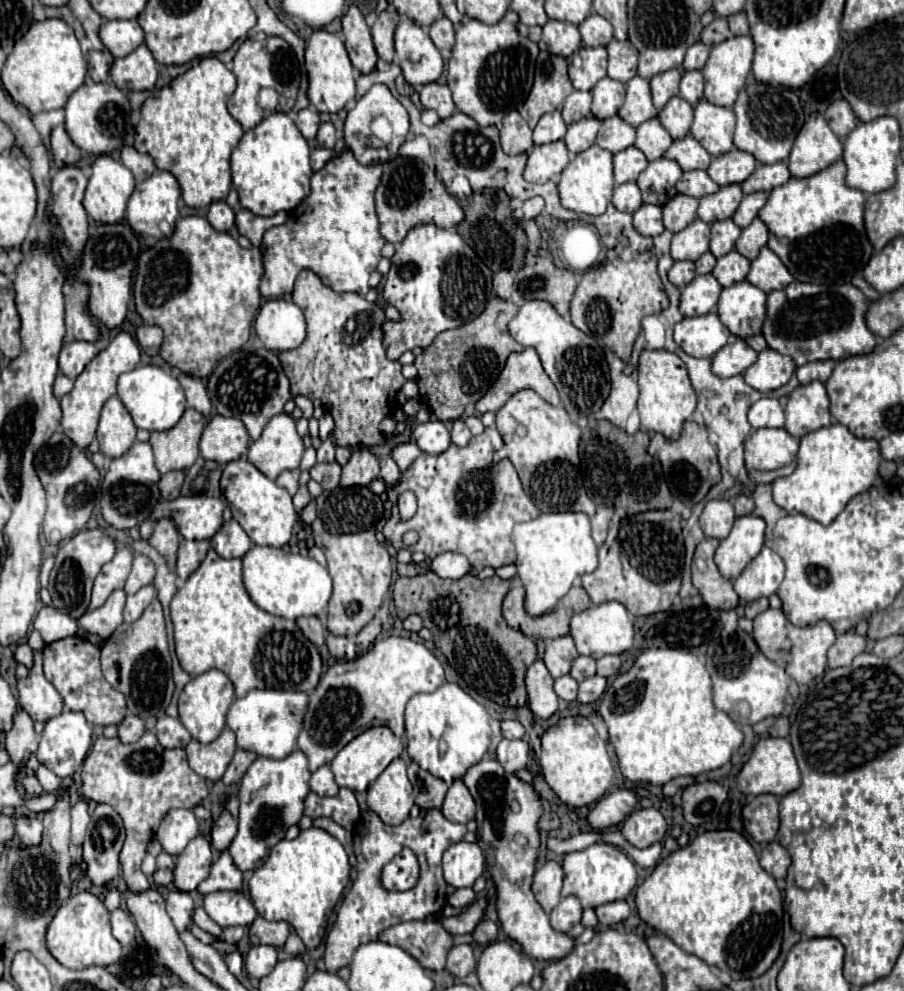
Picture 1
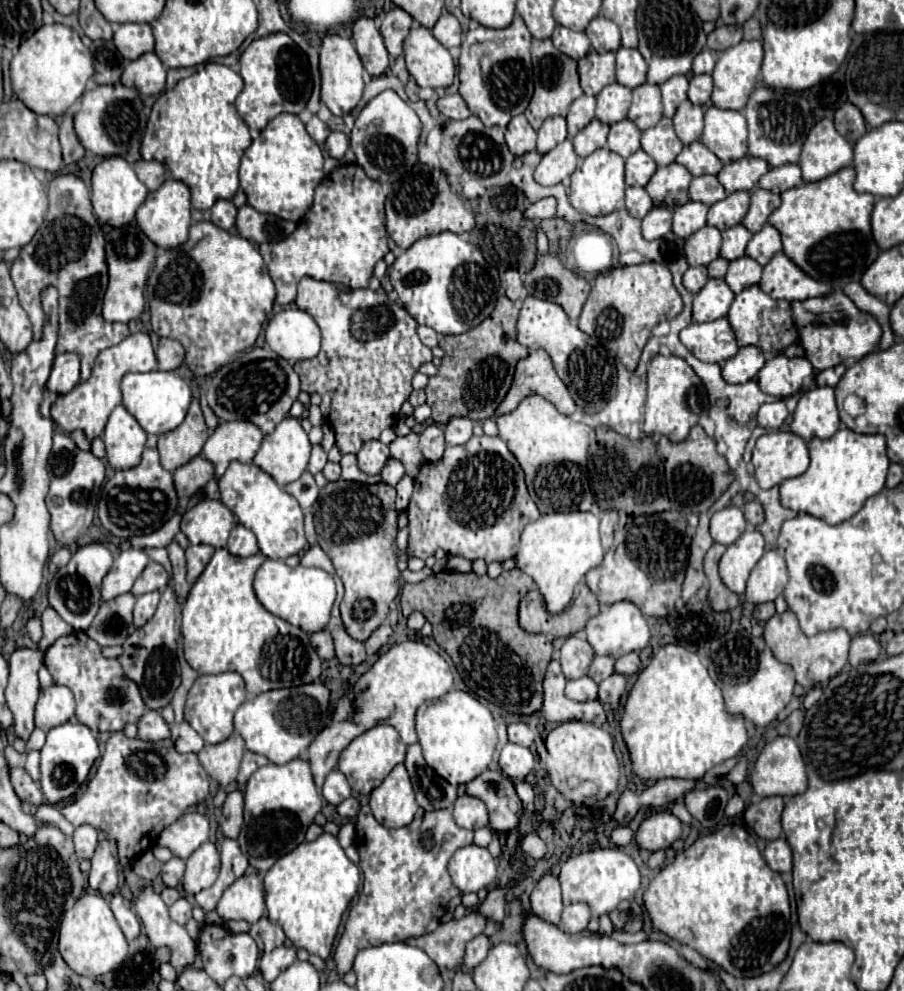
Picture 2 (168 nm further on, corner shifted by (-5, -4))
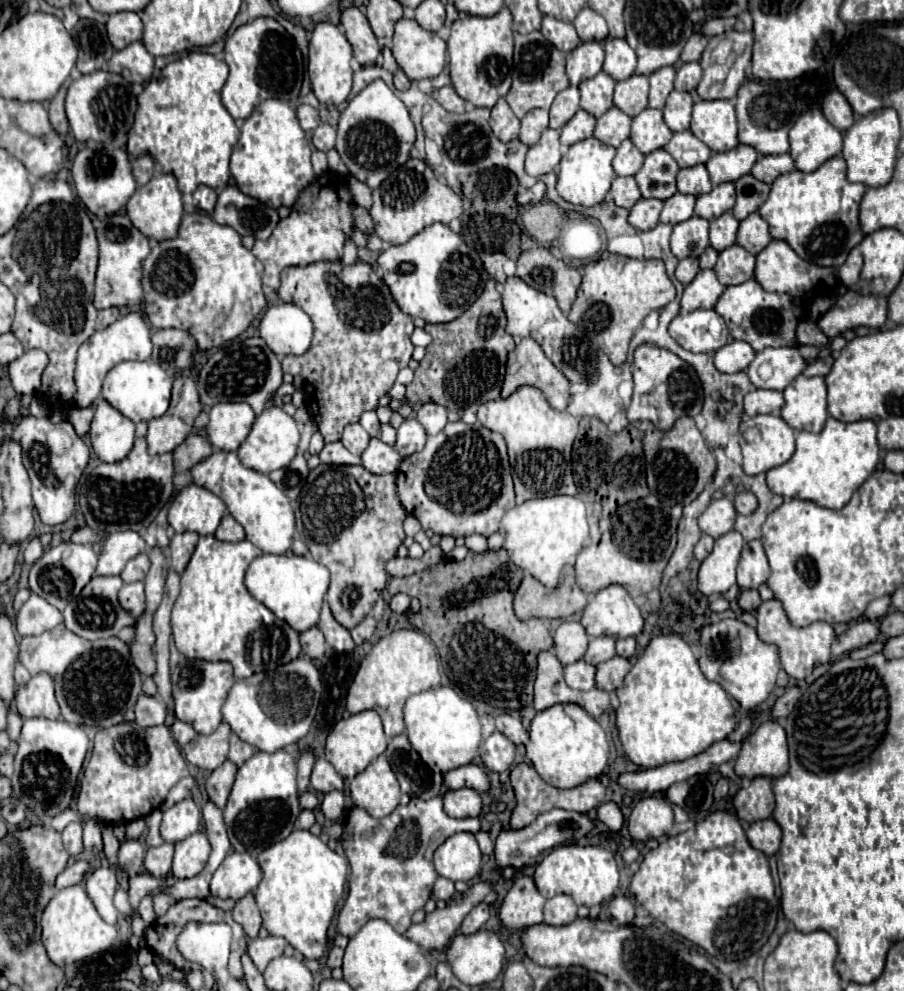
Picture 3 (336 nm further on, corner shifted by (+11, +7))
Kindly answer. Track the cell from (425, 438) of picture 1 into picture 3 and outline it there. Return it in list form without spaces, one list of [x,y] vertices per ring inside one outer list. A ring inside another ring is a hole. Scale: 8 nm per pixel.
[[[406,418],[404,424],[398,428],[398,436],[396,436],[396,444],[394,448],[400,452],[402,458],[420,452],[426,444],[426,432],[422,428],[422,424],[416,418]]]

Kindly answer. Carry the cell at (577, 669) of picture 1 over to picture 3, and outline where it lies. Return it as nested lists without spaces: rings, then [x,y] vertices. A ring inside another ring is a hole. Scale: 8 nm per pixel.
[[[600,636],[600,638],[592,638],[590,644],[588,644],[588,650],[584,654],[584,662],[586,664],[592,664],[592,666],[598,666],[600,662],[604,660],[610,660],[612,656],[616,656],[616,650],[614,650],[614,640],[608,638],[608,636]]]

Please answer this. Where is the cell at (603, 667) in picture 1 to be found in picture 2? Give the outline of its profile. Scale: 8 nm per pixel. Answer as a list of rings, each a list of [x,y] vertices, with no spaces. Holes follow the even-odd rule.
[[[628,653],[616,659],[616,673],[622,675],[634,675],[640,669],[640,655],[638,653]]]

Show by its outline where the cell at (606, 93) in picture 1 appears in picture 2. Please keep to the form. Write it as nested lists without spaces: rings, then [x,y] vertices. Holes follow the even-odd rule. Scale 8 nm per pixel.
[[[612,83],[608,87],[604,87],[598,93],[598,107],[596,107],[596,119],[600,119],[602,123],[618,123],[626,117],[628,107],[632,101],[632,89],[620,85],[620,83]]]

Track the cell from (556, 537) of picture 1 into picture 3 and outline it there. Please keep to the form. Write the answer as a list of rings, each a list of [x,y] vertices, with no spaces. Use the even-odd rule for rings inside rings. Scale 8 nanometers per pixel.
[[[552,496],[528,500],[508,510],[500,522],[500,534],[504,536],[504,550],[510,560],[546,588],[556,588],[562,568],[574,564],[582,548],[602,540],[602,530],[608,526],[608,516],[613,514],[606,514],[598,500],[595,500],[595,512],[586,513],[590,501],[578,496]]]

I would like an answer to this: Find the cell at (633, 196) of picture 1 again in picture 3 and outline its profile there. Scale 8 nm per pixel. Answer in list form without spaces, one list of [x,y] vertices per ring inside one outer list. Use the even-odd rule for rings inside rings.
[[[632,176],[614,178],[610,194],[612,194],[616,206],[622,206],[622,208],[632,208],[642,198],[640,190],[638,190],[638,184],[636,184],[636,180]]]

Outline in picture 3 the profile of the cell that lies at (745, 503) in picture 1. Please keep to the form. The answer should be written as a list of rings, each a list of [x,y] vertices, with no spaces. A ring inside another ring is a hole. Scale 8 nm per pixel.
[[[740,492],[734,496],[734,508],[738,514],[750,514],[758,506],[758,500],[752,492]]]

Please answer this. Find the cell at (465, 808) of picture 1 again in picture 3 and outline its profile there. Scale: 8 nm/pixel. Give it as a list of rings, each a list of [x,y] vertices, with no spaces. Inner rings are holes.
[[[458,788],[458,790],[448,790],[442,796],[444,802],[444,812],[452,818],[468,818],[468,816],[478,816],[482,810],[482,798],[476,790],[470,788]]]

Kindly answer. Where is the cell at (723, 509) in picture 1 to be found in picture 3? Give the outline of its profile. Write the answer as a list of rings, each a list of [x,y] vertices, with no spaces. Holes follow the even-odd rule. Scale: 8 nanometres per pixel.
[[[720,498],[720,500],[712,500],[710,506],[700,514],[698,526],[704,534],[710,534],[712,538],[720,538],[722,534],[734,528],[734,520],[736,520],[734,504],[728,498]]]

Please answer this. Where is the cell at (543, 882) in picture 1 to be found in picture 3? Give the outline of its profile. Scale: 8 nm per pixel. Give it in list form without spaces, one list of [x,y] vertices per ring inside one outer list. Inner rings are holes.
[[[518,876],[504,896],[500,906],[500,920],[510,930],[522,930],[542,922],[542,908],[546,898],[538,892],[532,876]]]

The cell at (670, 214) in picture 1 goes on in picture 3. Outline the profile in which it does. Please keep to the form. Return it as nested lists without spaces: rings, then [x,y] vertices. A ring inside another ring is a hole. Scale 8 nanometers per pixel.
[[[676,192],[676,196],[670,196],[668,200],[664,200],[660,222],[664,222],[664,224],[678,224],[678,222],[688,220],[692,216],[694,202],[696,202],[694,196]]]

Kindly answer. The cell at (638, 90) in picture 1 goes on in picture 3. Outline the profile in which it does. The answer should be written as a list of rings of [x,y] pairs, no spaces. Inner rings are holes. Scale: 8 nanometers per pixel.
[[[634,74],[616,82],[614,106],[632,118],[638,116],[648,106],[648,78]]]

